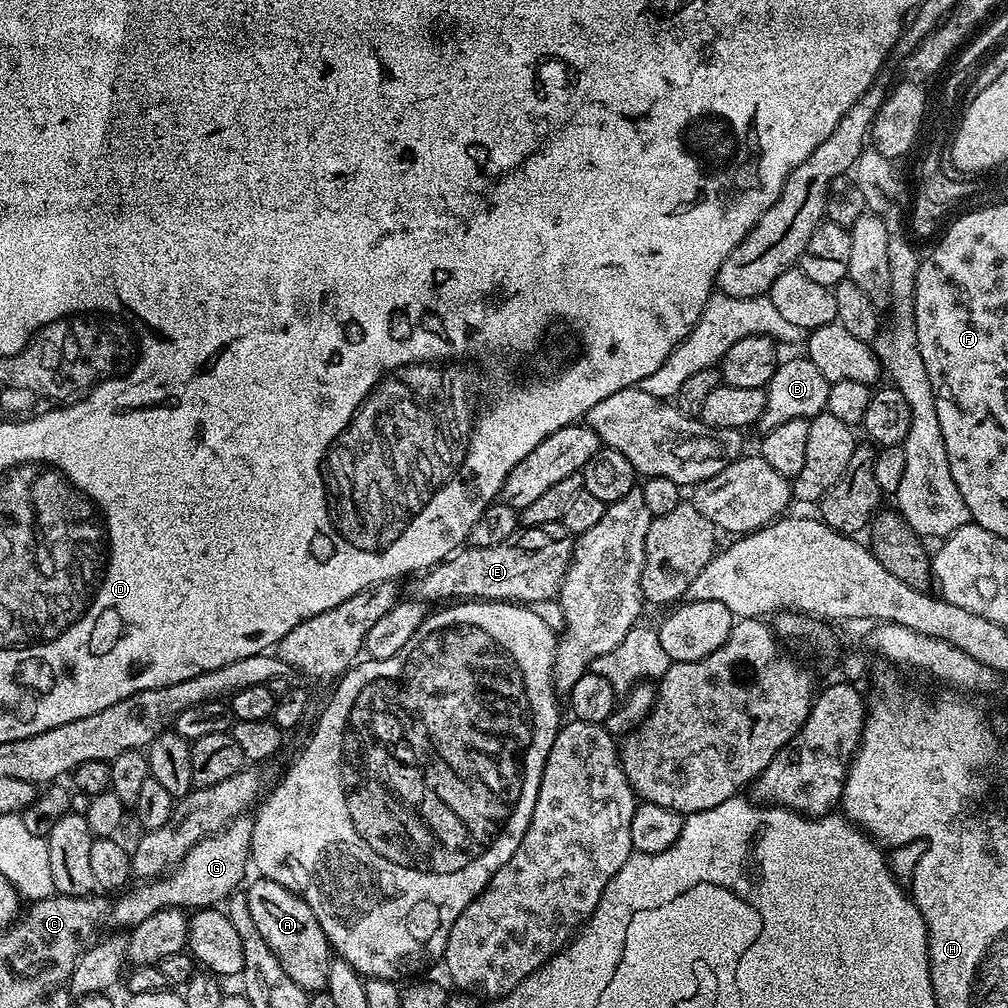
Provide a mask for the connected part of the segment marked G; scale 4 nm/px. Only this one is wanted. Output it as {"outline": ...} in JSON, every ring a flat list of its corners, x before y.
{"outline":[[245,814,237,817,217,835,207,835,189,850,170,874,141,883,129,896,120,896,110,908,110,920,120,930,131,930,138,922,146,922,150,914,163,908,199,910,227,901,233,892,245,883,244,871,250,868,252,855,253,817]]}

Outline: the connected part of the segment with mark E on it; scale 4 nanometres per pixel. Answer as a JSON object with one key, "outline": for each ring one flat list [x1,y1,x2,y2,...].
{"outline":[[552,540,541,548,531,552,528,548,519,548,516,542,499,544,498,546,482,546,473,548,464,546,446,560,434,564,415,578,409,579,407,595,414,600,433,602,432,600,444,600,440,602,452,602,459,598,464,602,515,602,521,606,540,606,543,600,548,600,559,593,564,575,568,569,568,563,572,560,573,541]]}

